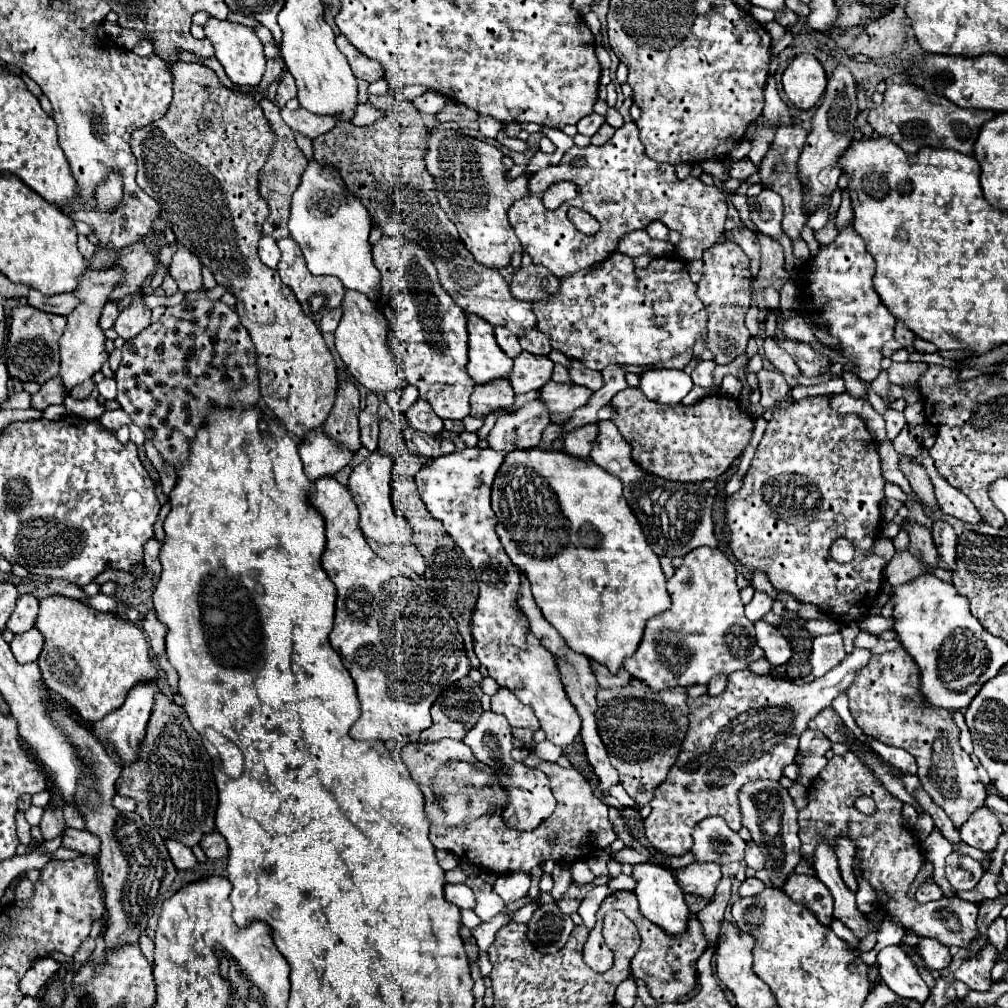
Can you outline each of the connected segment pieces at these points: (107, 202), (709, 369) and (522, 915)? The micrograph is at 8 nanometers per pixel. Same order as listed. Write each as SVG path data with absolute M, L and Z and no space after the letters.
M111 174L99 188L97 188L97 206L101 208L101 210L111 210L111 208L115 208L117 204L119 204L119 200L121 200L121 196L123 196L123 188L121 188L121 180L119 180L119 176L117 174Z
M703 360L697 364L697 368L691 372L691 378L697 386L705 388L705 390L711 390L713 394L721 394L719 388L715 388L715 380L713 380L713 370L717 368L717 364L713 360L707 362L707 366L703 366Z
M525 904L523 908L511 912L511 914L509 914L509 920L511 920L511 922L527 922L527 920L531 918L531 914L535 912L537 906L539 906L539 904Z

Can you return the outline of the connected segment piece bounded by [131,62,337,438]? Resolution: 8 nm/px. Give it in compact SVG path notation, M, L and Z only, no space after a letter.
M177 62L177 68L171 72L175 80L175 96L165 116L157 120L157 124L151 124L151 128L139 128L131 136L131 150L139 166L137 186L159 202L161 220L171 226L177 242L193 252L201 264L213 272L215 280L237 298L237 316L259 354L261 398L291 434L303 438L309 430L319 428L329 416L337 390L337 370L317 324L303 314L295 294L281 282L277 270L267 268L257 254L261 226L269 212L267 202L259 196L259 172L267 162L271 144L275 144L275 134L271 132L259 102L249 92L233 92L231 88L225 88L211 68Z

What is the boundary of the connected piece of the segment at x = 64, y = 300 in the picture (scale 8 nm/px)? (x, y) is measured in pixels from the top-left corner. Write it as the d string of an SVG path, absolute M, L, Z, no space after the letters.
M29 290L27 304L33 308L39 308L43 312L69 316L73 306L77 306L77 298L73 294L57 294L57 296L43 296L37 290Z

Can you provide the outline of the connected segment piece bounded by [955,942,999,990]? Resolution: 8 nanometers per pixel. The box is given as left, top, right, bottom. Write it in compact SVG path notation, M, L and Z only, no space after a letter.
M987 942L973 958L967 958L957 970L955 978L965 982L971 990L989 990L991 988L991 970L997 962L997 948Z

